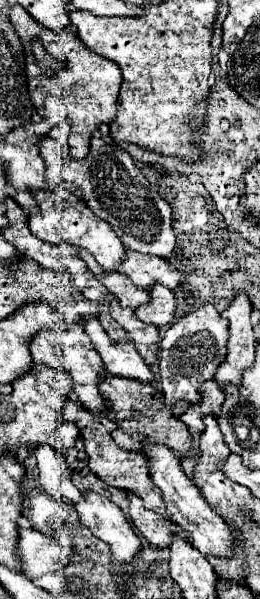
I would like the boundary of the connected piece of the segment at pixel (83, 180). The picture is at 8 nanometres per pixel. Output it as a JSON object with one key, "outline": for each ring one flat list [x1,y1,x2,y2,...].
{"outline":[[50,134,40,138,40,156,50,172,50,182,74,184,80,190,86,206,92,208,96,216,112,224,116,236,126,248,160,258,172,256,176,248,176,236,172,232,172,208,144,178,132,158,128,158,128,152,124,152,118,144,110,144,100,136,94,136,90,142,90,152,84,160,64,160,56,152,56,144,60,142,54,142]]}

